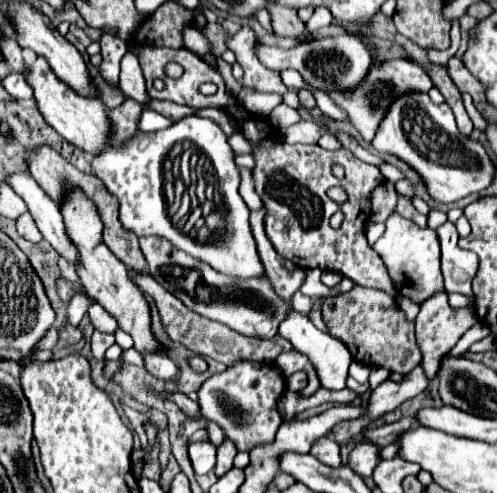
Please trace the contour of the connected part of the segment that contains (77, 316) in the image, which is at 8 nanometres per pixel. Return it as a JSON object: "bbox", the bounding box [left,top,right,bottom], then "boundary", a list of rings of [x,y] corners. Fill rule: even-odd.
{"bbox":[67,295,95,325],"boundary":[[[75,295],[71,299],[71,303],[67,305],[67,317],[71,325],[79,325],[81,319],[87,315],[87,309],[95,303],[95,299],[87,297],[87,295]]]}

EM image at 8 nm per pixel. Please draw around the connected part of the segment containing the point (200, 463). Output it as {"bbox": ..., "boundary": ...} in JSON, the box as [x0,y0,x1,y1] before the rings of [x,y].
{"bbox":[189,441,217,475],"boundary":[[[209,441],[201,443],[191,443],[189,445],[189,457],[193,463],[193,469],[197,475],[205,475],[215,467],[215,457],[217,457],[217,447],[211,445]]]}

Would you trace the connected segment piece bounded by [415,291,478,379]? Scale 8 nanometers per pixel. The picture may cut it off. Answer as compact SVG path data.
M435 293L433 297L429 297L427 301L421 303L421 311L417 315L417 337L419 337L419 347L423 347L423 369L427 371L427 375L433 379L441 367L441 359L451 351L451 347L455 347L455 343L463 337L463 334L471 328L478 317L474 309L465 307L463 309L451 309L447 303L447 293Z

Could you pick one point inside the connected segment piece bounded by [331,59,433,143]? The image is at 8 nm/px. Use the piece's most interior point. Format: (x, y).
(366, 106)

